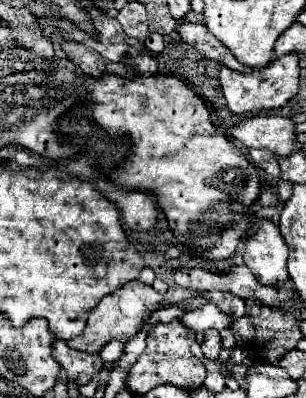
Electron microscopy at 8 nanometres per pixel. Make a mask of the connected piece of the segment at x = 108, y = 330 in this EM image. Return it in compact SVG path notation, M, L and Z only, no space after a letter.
M132 281L128 285L124 285L122 289L118 289L116 293L104 297L96 309L92 309L88 321L86 321L86 329L68 341L68 345L76 351L84 351L84 353L100 353L100 349L110 343L112 339L118 339L122 341L124 345L138 333L140 325L142 325L142 319L146 313L150 311L156 311L160 309L160 303L162 303L162 295L156 293L152 287L140 283L140 281Z

